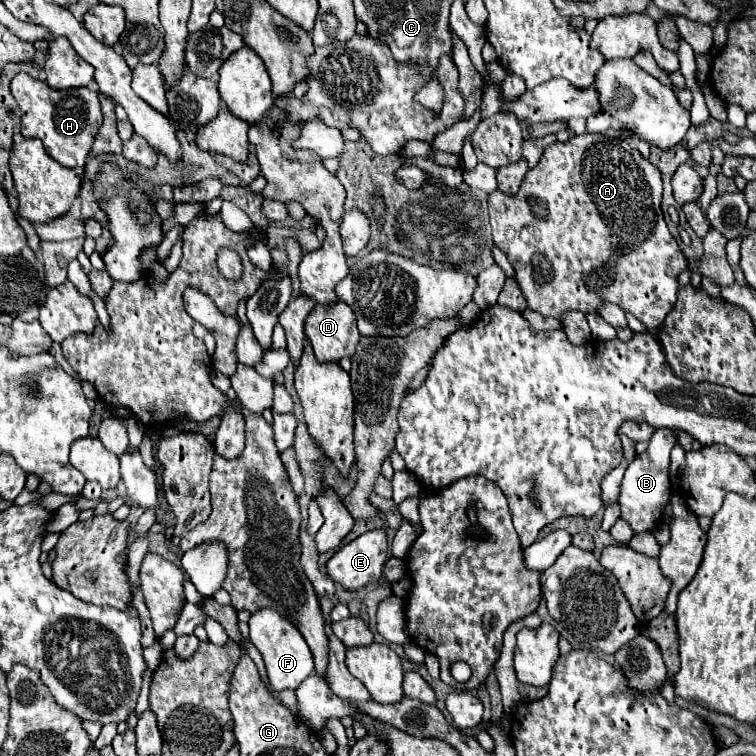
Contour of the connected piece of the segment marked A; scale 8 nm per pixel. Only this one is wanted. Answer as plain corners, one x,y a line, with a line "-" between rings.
583,134
583,136
571,136
565,144
563,142
555,142
549,148
545,148
541,162
537,164
537,168
529,170
519,192
515,196
507,196
499,190
489,194
489,220
491,220
491,228
493,228
493,242
507,254
513,270
515,270
515,280
523,292
523,298
527,300
527,308
539,312
541,316
551,316
563,322
565,314
571,310
579,310
583,314
591,314
597,312
597,308
603,302
611,302
617,304
621,310
633,314
637,320
641,320
649,332
659,334
665,316
671,312
675,300
677,300
677,290
679,290
679,274
685,272
687,266
687,258
681,252
677,240
671,236
665,218
663,218
663,210
661,210
661,194
663,194
663,182
661,182
661,172
649,164
647,158
643,158
639,154
637,148
633,148
633,144
629,144
627,140
621,138
607,138
603,134

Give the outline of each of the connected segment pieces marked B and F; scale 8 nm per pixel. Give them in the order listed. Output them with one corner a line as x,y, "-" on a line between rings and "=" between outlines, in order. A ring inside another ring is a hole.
669,428
655,430
649,442
649,448
643,454
637,454
635,460
625,470
625,476
621,482
619,506
621,506
621,518
631,524
633,532
651,530
659,520
665,502
671,497
669,452
675,444
677,444
675,432
669,432
=
273,608
257,610
255,614
251,614
249,630
251,630
249,638
263,656
267,678
275,692
295,690
307,676
313,674
313,656
309,652
309,646
305,644
301,632
287,618
281,618
279,612
275,612

